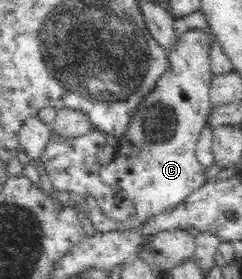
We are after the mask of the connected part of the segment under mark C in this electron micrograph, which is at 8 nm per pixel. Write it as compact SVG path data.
M200 27L179 34L170 51L166 51L162 75L138 101L128 128L117 138L112 161L97 172L103 184L114 186L131 201L133 212L124 221L118 221L106 215L92 197L87 197L87 217L95 231L136 227L146 217L177 205L206 182L205 169L199 165L196 151L210 110L210 84L214 75L210 51L212 39Z

